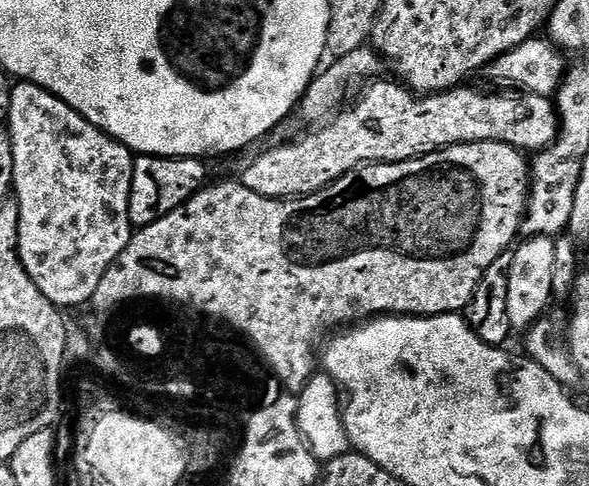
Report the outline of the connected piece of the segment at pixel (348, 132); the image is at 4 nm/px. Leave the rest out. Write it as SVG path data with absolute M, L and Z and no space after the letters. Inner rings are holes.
M374 80L353 106L342 108L328 123L306 132L306 137L263 150L239 174L241 184L251 187L255 195L288 201L323 191L362 165L410 161L452 145L494 141L536 155L553 144L561 131L556 104L543 95L524 91L480 93L465 89L469 87L418 95L396 80L381 80Z

